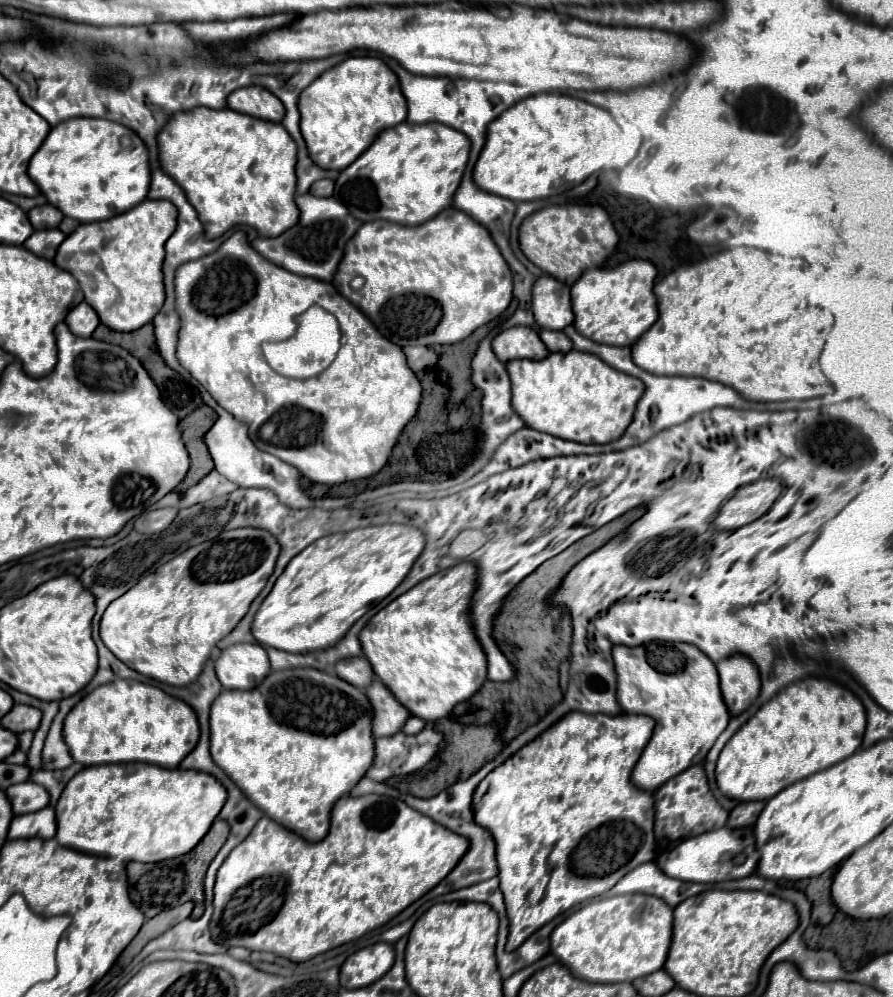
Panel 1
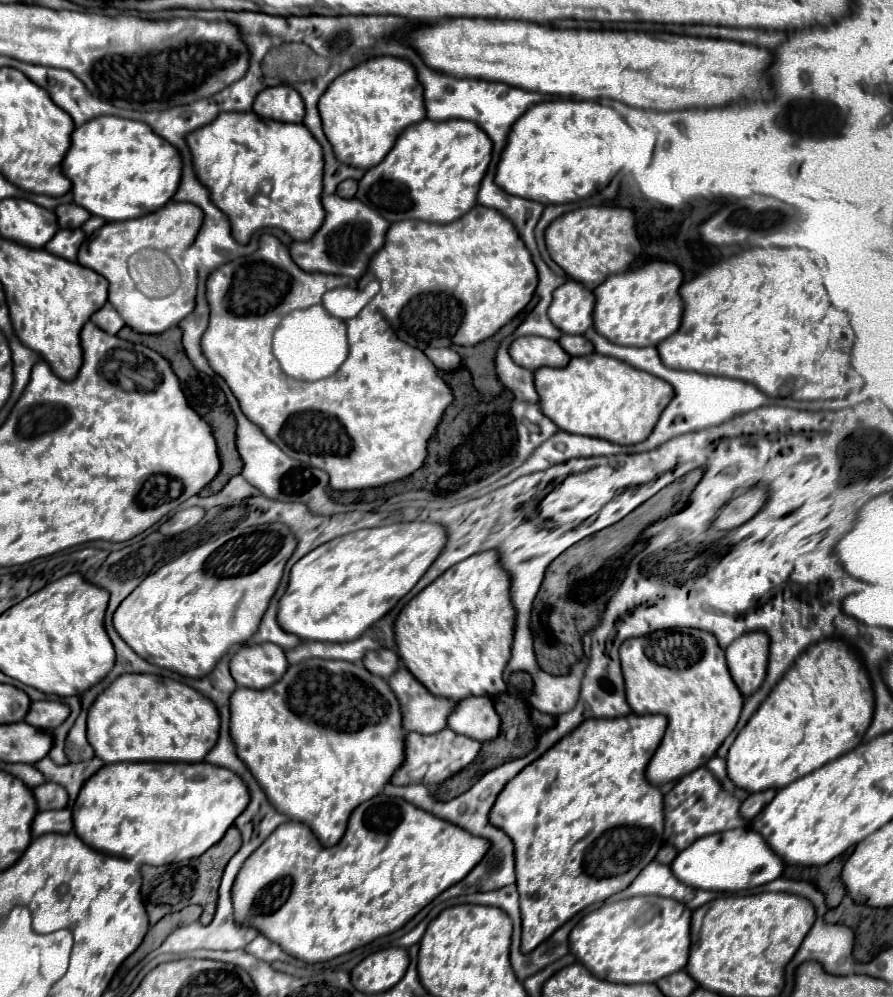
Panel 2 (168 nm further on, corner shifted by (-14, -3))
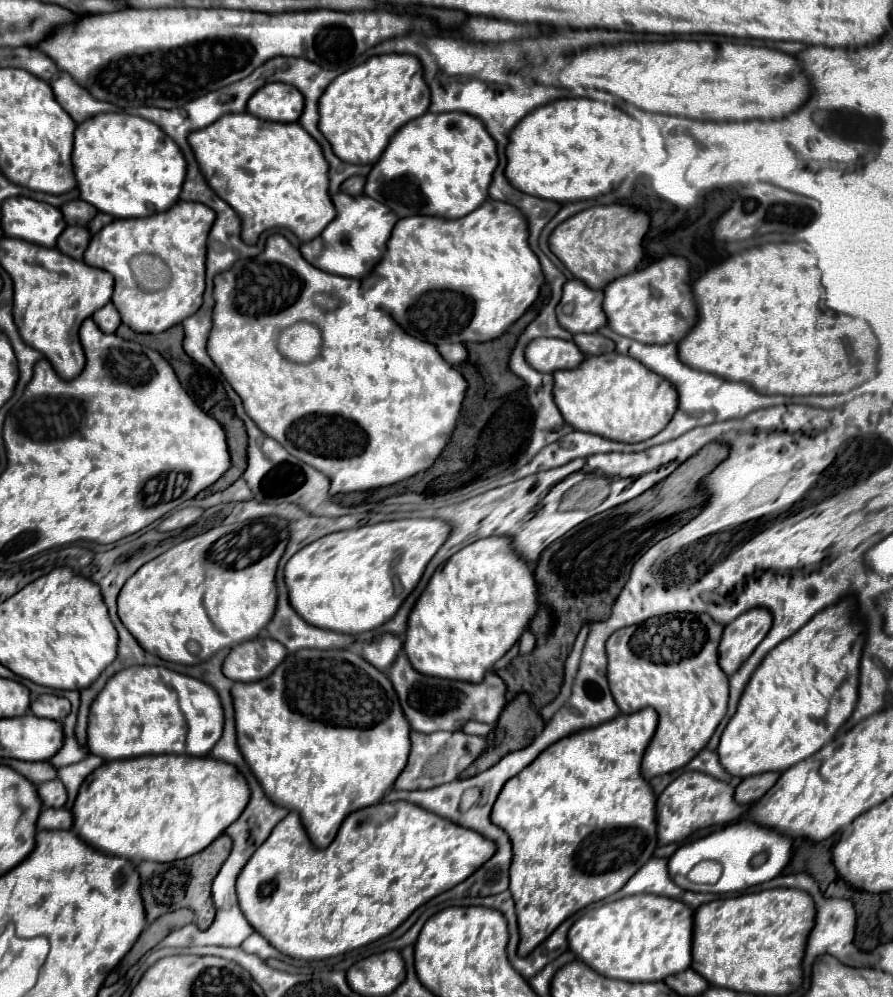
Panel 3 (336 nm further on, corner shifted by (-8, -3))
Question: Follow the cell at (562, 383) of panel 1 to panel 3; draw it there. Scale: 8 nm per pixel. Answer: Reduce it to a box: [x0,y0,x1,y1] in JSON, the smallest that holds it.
[554,353,678,443]

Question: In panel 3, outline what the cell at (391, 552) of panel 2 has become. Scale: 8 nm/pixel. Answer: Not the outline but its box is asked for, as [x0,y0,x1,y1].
[286,519,450,635]

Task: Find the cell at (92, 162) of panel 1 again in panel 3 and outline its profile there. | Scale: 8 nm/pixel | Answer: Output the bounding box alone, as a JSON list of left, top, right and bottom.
[72,113,186,217]

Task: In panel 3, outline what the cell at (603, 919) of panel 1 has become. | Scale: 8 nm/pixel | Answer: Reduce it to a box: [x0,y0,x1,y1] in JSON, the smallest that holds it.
[568,895,694,981]

